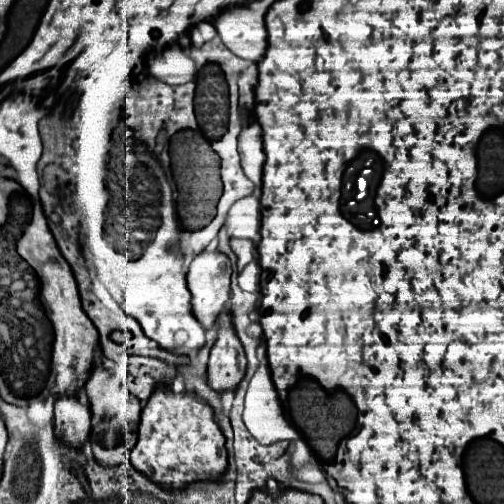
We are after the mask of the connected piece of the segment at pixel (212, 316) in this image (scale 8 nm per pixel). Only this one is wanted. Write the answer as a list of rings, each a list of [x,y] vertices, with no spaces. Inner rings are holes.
[[[202,250],[188,266],[186,280],[192,292],[192,310],[204,328],[212,328],[226,306],[230,274],[230,258],[218,250]]]

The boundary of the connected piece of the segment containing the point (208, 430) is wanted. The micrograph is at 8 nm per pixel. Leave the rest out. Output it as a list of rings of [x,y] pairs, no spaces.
[[[158,384],[142,408],[138,444],[130,454],[130,462],[156,484],[182,488],[194,480],[218,478],[226,470],[224,442],[224,434],[206,402],[194,398],[194,394],[176,394],[170,386]]]

